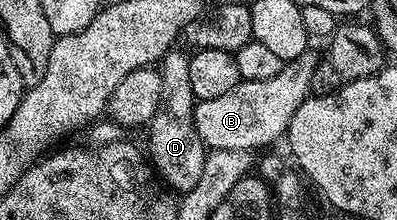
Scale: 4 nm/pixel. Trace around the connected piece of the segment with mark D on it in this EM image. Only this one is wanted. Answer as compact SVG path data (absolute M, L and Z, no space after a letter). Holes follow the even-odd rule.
M170 49L160 61L158 68L161 74L160 106L148 125L150 132L146 150L159 179L175 193L184 194L200 182L208 150L195 128L194 105L196 101L188 75L191 55L179 50ZM176 59L178 66L174 66Z

